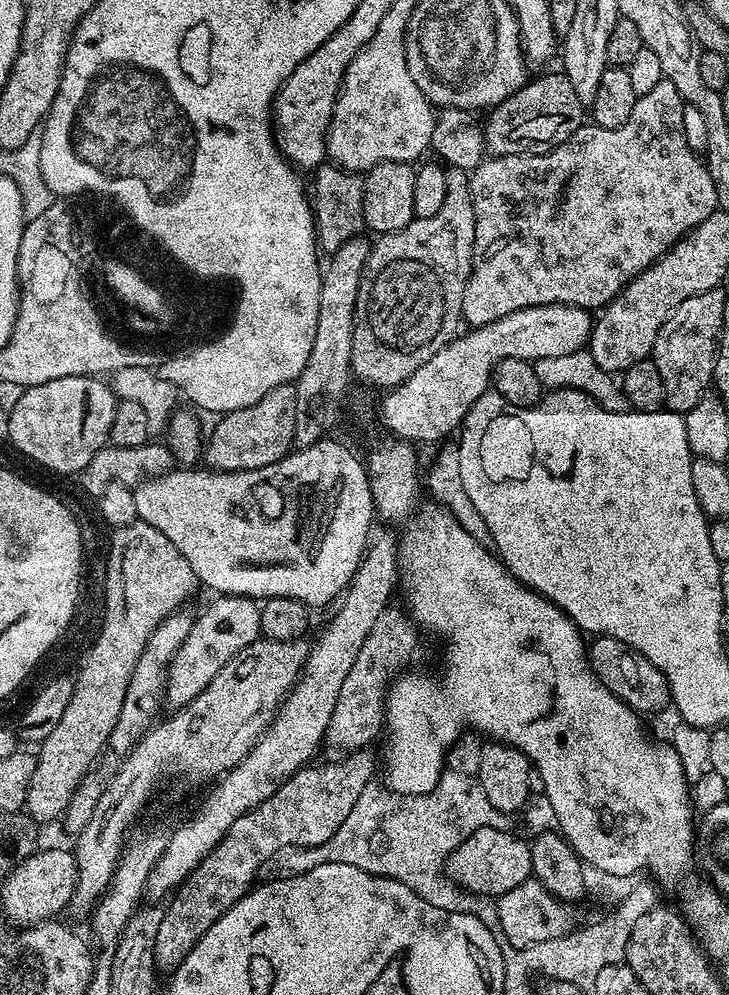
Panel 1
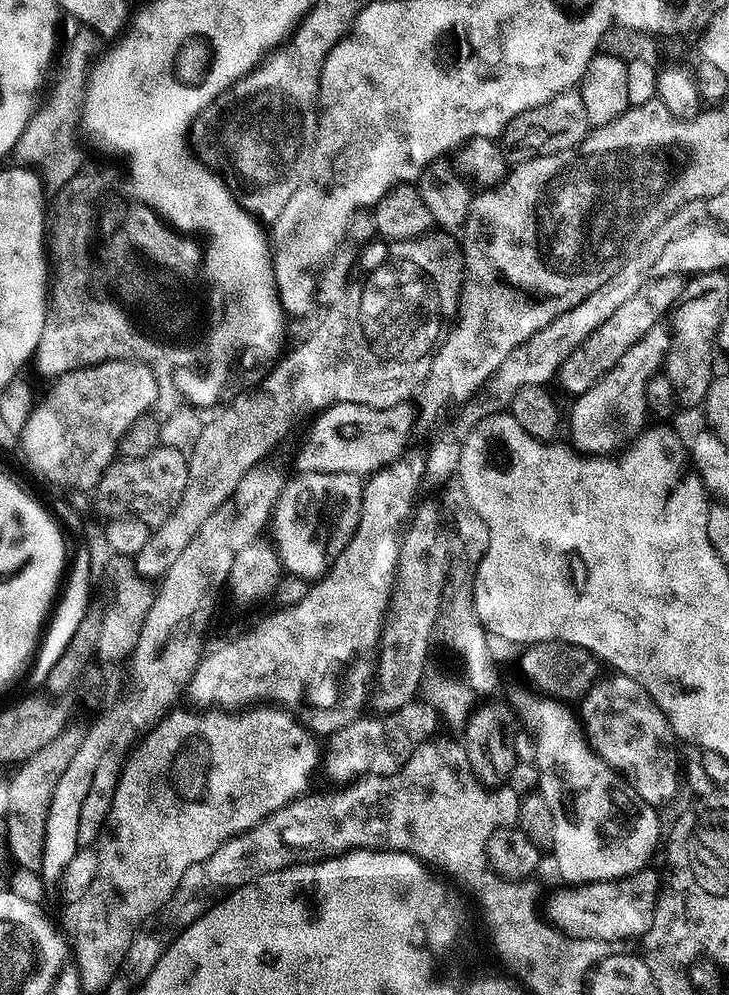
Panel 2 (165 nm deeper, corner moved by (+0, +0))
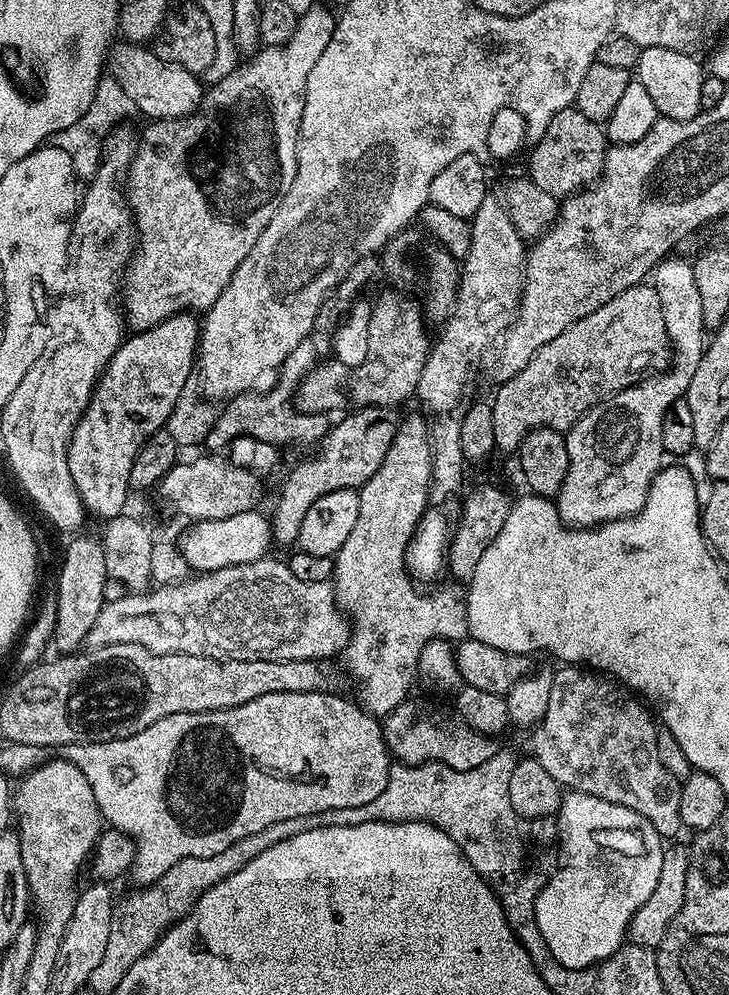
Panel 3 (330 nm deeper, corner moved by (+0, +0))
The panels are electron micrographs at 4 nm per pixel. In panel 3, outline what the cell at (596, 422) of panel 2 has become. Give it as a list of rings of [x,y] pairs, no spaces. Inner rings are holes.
[[[672,259],[661,260],[650,276],[658,294],[658,302],[662,302],[662,318],[666,318],[666,330],[674,353],[670,367],[659,374],[649,375],[639,384],[631,384],[626,390],[616,392],[606,400],[601,400],[579,422],[568,429],[564,438],[568,451],[568,469],[560,495],[554,500],[562,522],[567,527],[594,528],[598,524],[605,524],[611,520],[624,520],[627,516],[638,514],[638,510],[642,510],[646,502],[652,479],[665,463],[662,422],[666,418],[666,410],[670,410],[674,401],[687,397],[690,378],[694,378],[694,370],[698,370],[706,347],[702,298],[698,294],[698,282],[694,280],[692,264],[689,261]]]

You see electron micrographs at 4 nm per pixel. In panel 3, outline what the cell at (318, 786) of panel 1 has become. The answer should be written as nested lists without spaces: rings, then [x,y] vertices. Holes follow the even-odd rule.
[[[415,698],[404,700],[396,707],[389,716],[383,717],[382,727],[384,729],[384,741],[389,753],[399,763],[402,764],[445,764],[454,770],[474,770],[482,766],[498,751],[498,744],[495,744],[491,735],[479,732],[471,728],[455,711],[447,712],[444,708],[439,708],[436,704],[431,704],[428,700],[416,701]]]

